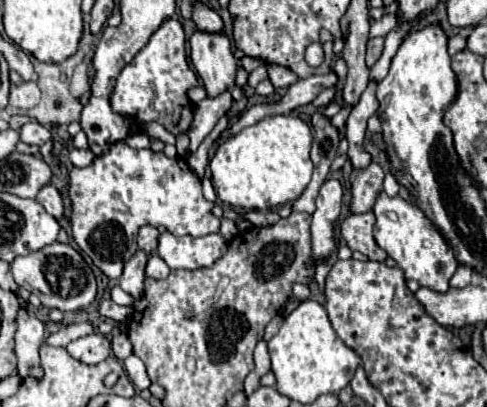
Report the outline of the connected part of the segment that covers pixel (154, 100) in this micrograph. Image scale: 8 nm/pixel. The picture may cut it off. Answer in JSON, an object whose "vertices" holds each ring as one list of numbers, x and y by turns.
{"vertices":[[169,18,151,36,151,40,137,52,137,56,121,70,111,106,121,116,135,120,135,130,147,122,159,122,171,134,185,134,193,122,195,106,189,102,187,92,197,86,197,74,189,68,185,58,185,34,179,20]]}

